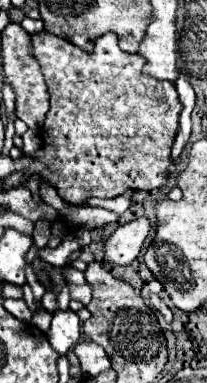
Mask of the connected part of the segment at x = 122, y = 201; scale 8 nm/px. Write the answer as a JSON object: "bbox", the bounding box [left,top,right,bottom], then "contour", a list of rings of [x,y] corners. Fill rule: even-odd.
{"bbox":[84,195,131,215],"contour":[[[120,195],[111,199],[90,198],[85,202],[84,206],[101,207],[121,215],[131,206],[131,204],[131,197]]]}

